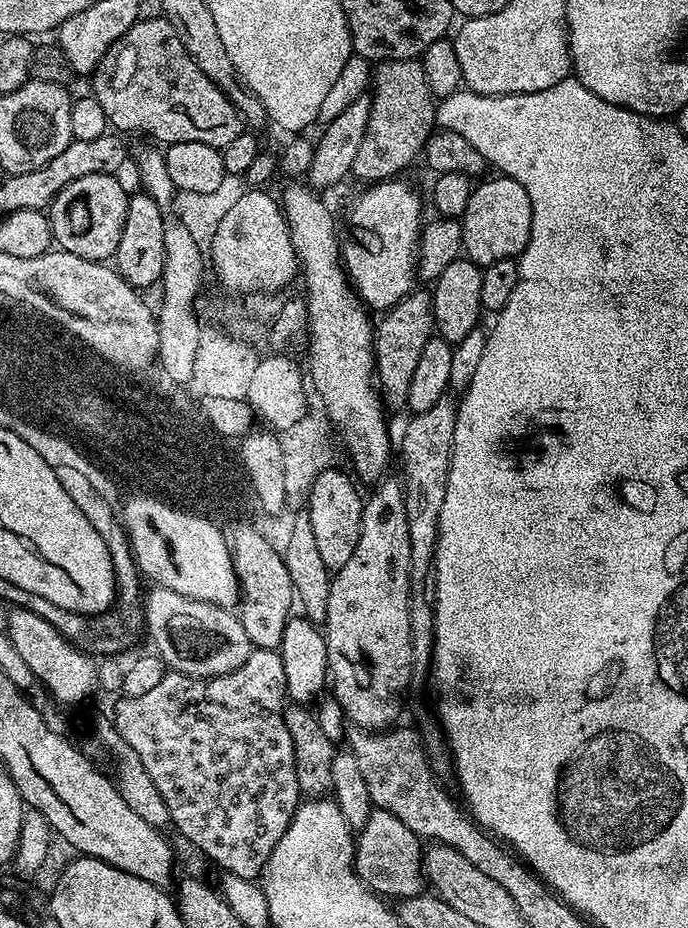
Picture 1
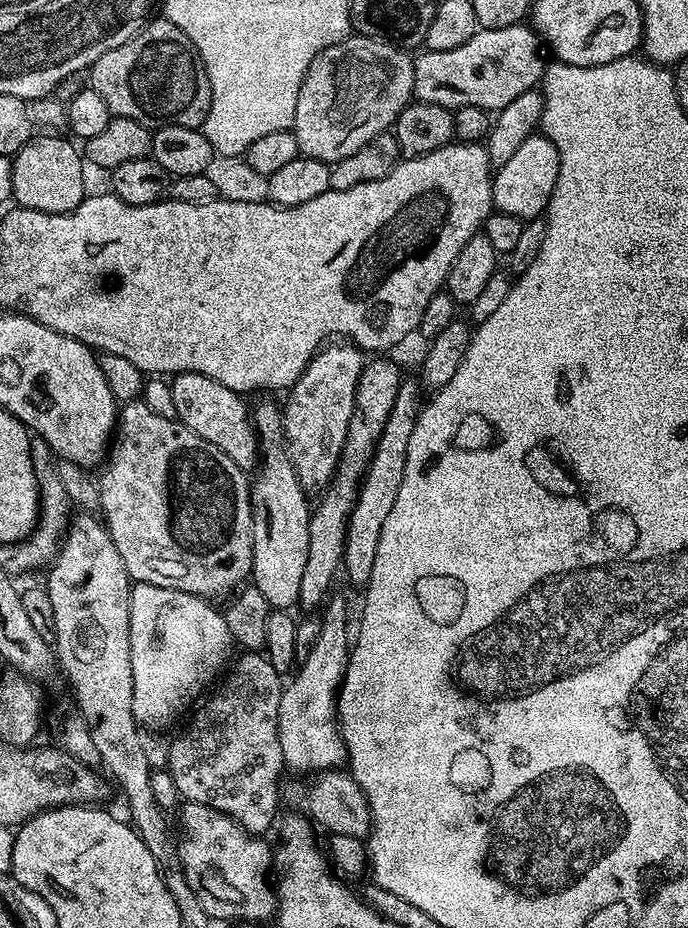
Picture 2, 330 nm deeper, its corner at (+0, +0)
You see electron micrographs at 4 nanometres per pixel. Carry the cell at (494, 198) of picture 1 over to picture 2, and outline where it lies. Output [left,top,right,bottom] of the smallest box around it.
[492,134,560,222]

